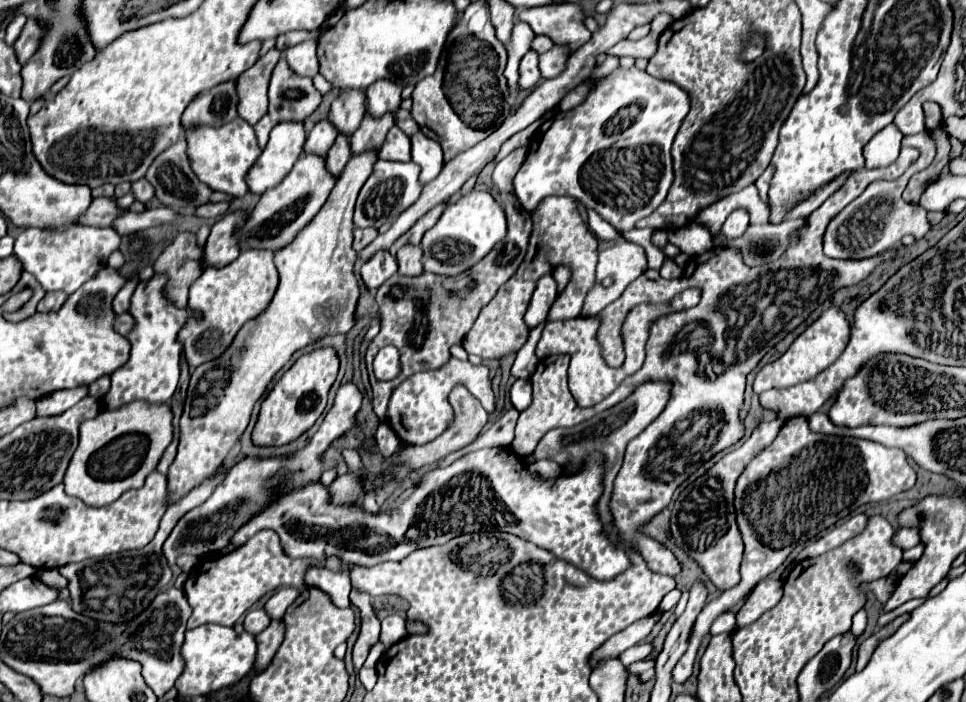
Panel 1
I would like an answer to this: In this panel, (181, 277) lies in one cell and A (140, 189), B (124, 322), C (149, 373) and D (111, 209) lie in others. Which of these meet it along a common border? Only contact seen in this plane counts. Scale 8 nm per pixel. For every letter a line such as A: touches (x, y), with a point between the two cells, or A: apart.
A: apart
B: apart
C: touches (166, 294)
D: apart

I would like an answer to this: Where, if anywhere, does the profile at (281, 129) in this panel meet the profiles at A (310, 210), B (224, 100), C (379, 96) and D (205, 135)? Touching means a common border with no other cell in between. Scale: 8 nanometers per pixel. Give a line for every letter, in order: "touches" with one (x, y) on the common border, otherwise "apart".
A: touches (283, 178)
B: apart
C: apart
D: touches (250, 169)

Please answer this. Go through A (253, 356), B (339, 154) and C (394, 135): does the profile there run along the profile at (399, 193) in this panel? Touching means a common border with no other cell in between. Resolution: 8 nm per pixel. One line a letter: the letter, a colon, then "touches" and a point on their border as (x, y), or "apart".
A: touches (359, 192)
B: apart
C: touches (394, 160)

